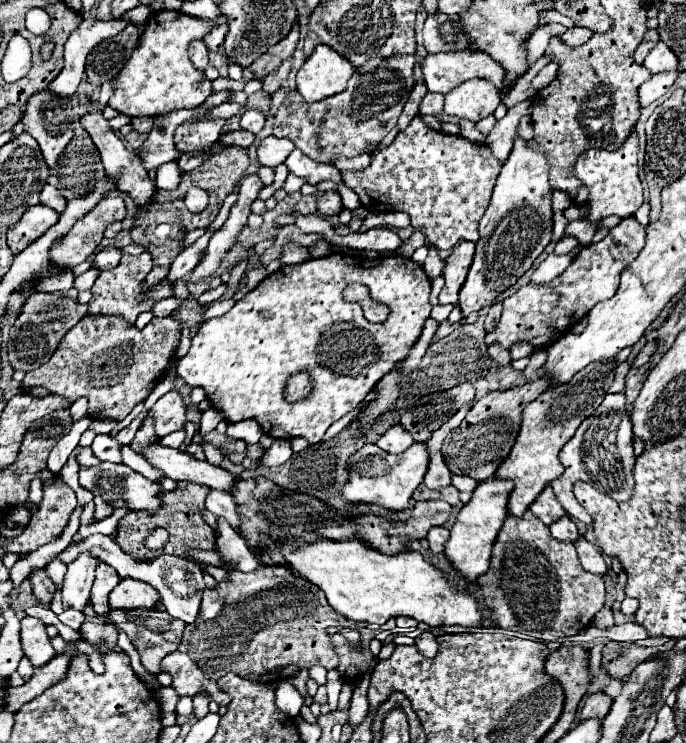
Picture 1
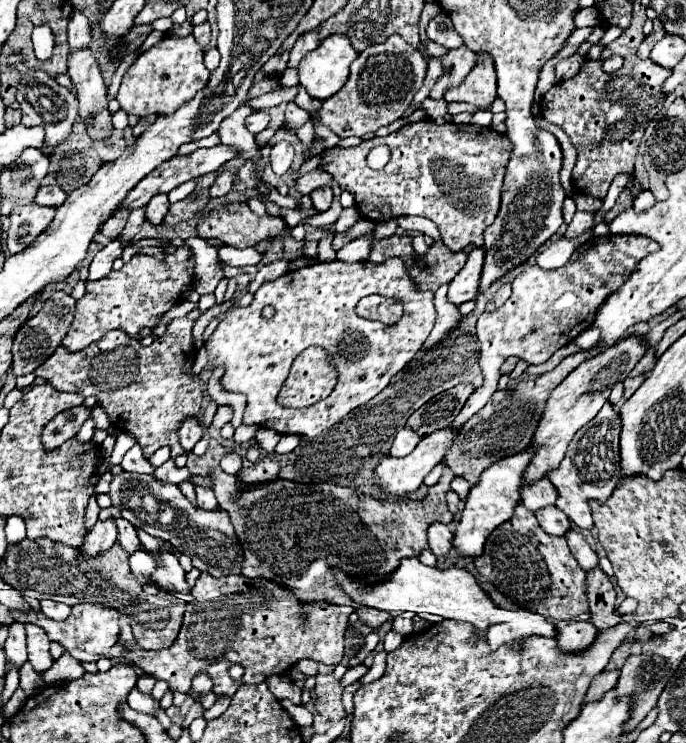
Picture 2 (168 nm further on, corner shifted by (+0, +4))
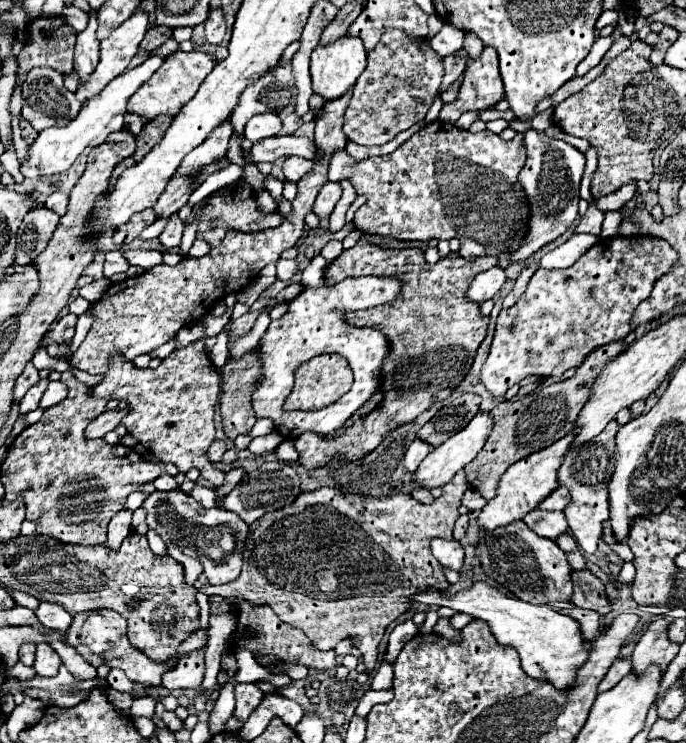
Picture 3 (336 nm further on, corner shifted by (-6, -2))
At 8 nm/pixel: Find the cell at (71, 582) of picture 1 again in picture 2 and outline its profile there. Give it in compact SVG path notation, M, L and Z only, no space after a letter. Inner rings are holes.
M106 519L106 521L98 521L84 537L84 545L78 547L82 555L86 557L98 557L100 553L108 551L114 543L116 543L116 535L118 535L118 529L116 525Z

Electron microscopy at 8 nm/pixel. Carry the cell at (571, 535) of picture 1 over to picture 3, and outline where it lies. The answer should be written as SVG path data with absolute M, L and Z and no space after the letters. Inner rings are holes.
M534 509L530 511L524 519L522 519L536 535L540 537L548 537L548 539L556 539L558 535L566 533L568 529L568 523L566 523L566 517L564 513L548 513L548 511L542 511L542 509Z

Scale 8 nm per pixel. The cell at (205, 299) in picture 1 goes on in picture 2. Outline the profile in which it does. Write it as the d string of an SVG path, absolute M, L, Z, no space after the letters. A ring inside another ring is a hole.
M200 237L186 239L186 245L195 254L194 291L200 295L214 293L220 277L224 277L219 265L218 249Z

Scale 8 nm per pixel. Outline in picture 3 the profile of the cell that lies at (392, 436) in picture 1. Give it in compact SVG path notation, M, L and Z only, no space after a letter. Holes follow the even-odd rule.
M416 439L416 441L408 447L408 451L406 451L406 455L404 455L404 465L406 465L406 469L414 473L414 471L418 469L418 465L424 461L424 457L426 457L430 451L432 451L432 447L430 447L428 443L422 443L420 439Z

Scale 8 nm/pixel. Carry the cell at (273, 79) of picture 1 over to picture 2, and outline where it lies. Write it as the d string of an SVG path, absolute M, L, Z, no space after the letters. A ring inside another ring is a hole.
M316 29L314 31L308 31L308 33L304 33L304 35L300 35L300 39L294 43L294 47L290 49L290 59L288 59L288 63L286 63L286 67L298 67L298 63L300 63L300 59L306 55L306 53L310 53L312 49L316 49L320 45L320 41L318 41L318 37L316 37Z

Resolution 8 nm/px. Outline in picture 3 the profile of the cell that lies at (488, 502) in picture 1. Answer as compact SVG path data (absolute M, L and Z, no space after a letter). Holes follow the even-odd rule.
M576 431L562 437L558 443L552 443L550 447L546 447L542 451L536 451L534 455L528 455L526 459L520 459L518 463L514 463L506 471L506 475L502 475L502 483L498 483L496 497L490 499L486 503L486 507L480 511L480 517L478 517L480 527L486 529L486 531L494 531L496 527L518 521L526 513L534 511L560 485L558 483L558 469L560 469L560 465L564 461L566 451L570 449L574 437L576 437Z

